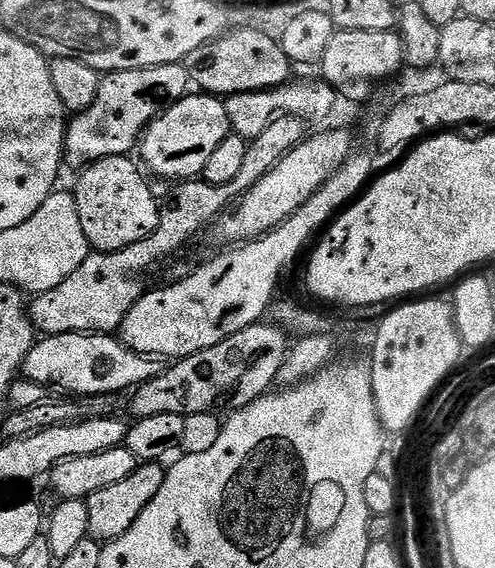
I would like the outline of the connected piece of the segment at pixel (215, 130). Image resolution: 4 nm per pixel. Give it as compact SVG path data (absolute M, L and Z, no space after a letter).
M189 95L176 101L154 118L138 142L138 153L144 156L146 169L148 164L147 172L157 173L157 178L169 183L199 178L206 167L206 159L210 159L218 143L222 143L230 132L224 101L215 95L196 96L200 97Z

